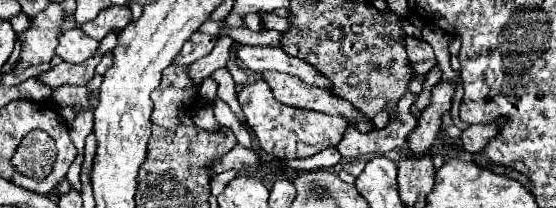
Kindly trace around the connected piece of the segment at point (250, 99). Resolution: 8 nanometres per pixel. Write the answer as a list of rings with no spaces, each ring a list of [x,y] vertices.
[[[263,79],[245,83],[243,89],[237,93],[239,105],[247,117],[249,127],[255,131],[261,151],[265,151],[271,157],[277,159],[303,159],[303,157],[311,157],[331,145],[337,145],[347,129],[347,121],[339,119],[339,117],[329,117],[317,111],[303,111],[303,109],[295,109],[289,105],[279,103],[273,95],[271,95],[271,87],[267,87],[267,83]]]

